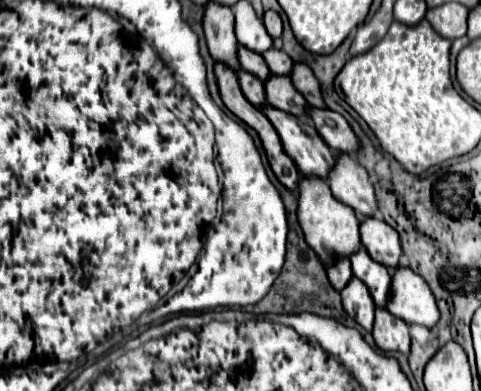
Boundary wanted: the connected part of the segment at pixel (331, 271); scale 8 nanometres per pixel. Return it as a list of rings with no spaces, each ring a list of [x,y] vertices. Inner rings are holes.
[[[344,258],[344,260],[338,260],[336,264],[332,264],[332,266],[328,268],[328,280],[330,280],[330,284],[334,286],[334,290],[340,292],[340,290],[348,284],[348,280],[352,280],[350,260]]]

